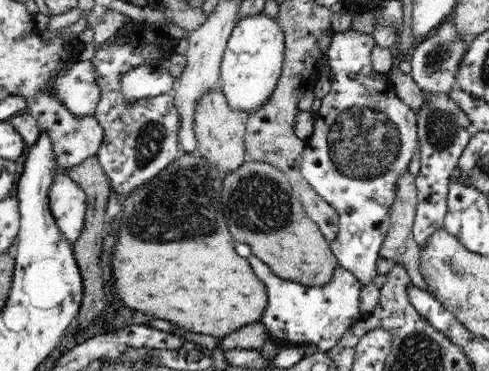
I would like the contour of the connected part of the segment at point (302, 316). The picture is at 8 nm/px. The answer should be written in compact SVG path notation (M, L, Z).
M252 254L247 261L267 292L268 302L261 324L268 329L269 338L279 340L280 344L316 345L318 350L328 351L338 344L350 327L363 318L358 307L362 284L343 266L335 268L326 284L311 287L280 278Z

